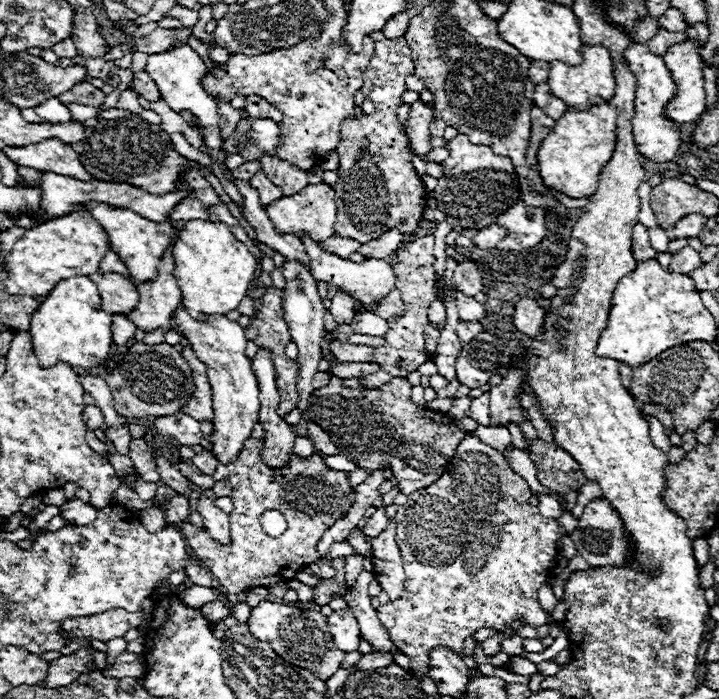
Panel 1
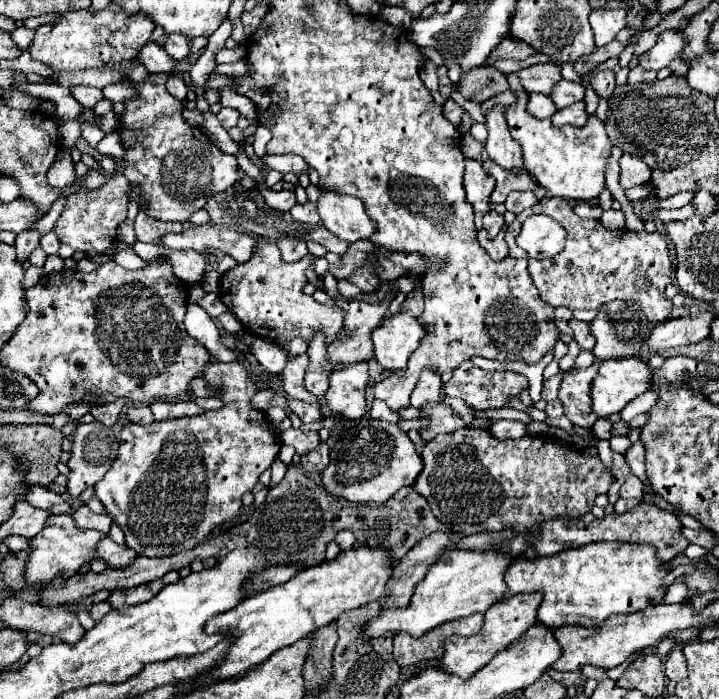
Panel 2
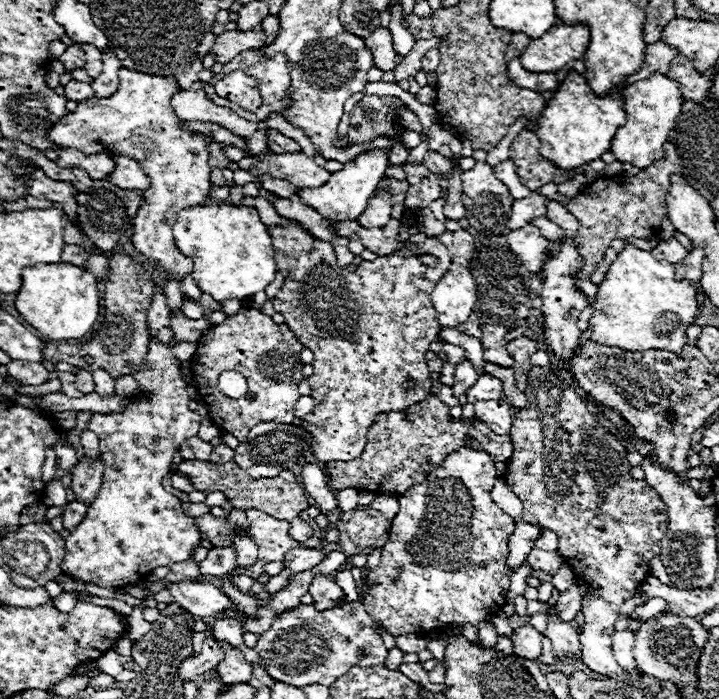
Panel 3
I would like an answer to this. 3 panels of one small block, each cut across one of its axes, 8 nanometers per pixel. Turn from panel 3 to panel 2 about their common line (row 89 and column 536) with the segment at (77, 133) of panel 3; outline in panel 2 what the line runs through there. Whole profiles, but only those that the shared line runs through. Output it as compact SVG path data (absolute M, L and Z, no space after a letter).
M508 76L510 88L518 94L518 102L508 106L506 120L512 132L512 138L522 146L524 168L538 180L540 186L548 190L548 196L560 196L570 200L596 200L600 192L606 188L604 172L612 152L612 142L608 140L606 130L602 128L602 120L592 114L584 128L574 126L552 126L550 120L538 120L526 112L528 92L520 86L516 76Z

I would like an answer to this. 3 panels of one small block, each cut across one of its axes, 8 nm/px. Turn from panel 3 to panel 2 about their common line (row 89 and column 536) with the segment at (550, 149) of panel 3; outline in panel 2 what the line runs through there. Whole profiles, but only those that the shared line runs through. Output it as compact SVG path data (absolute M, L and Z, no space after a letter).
M586 544L584 548L562 550L548 558L514 558L506 572L506 598L520 592L544 592L538 620L548 628L578 624L600 628L612 614L630 614L660 604L666 596L664 578L668 564L656 556L652 544Z

